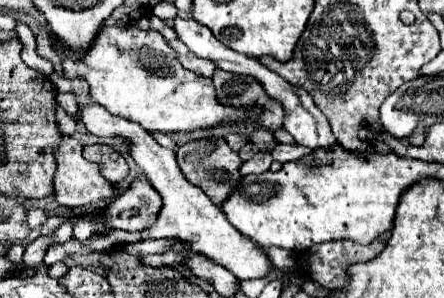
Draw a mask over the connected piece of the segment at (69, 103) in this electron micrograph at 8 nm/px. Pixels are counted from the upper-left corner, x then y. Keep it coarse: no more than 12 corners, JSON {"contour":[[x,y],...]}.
{"contour":[[73,93],[57,95],[67,115],[79,121]]}

